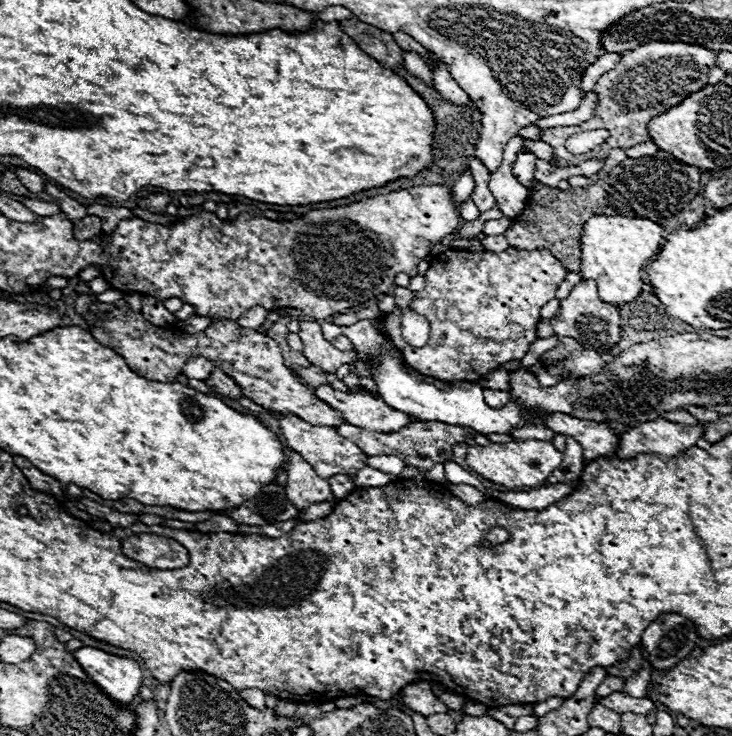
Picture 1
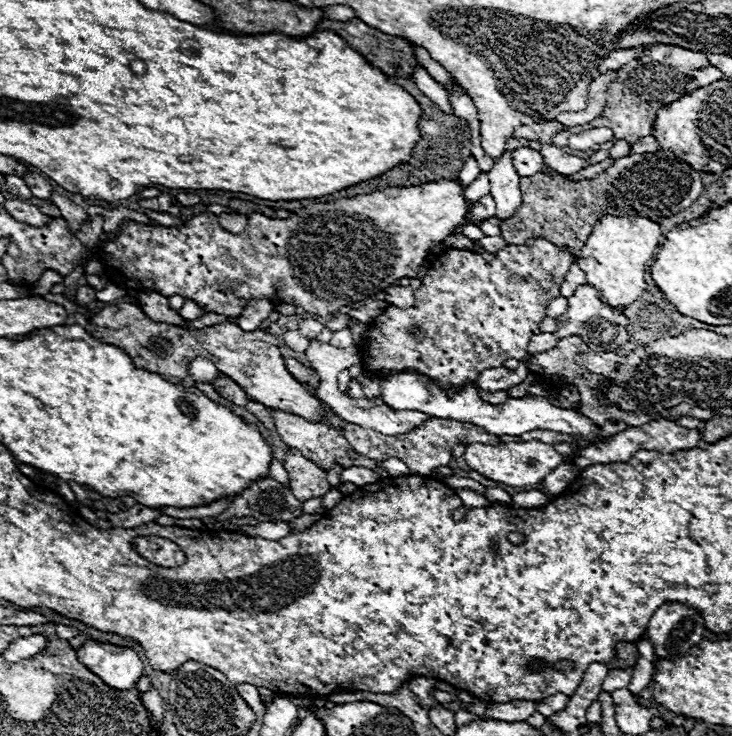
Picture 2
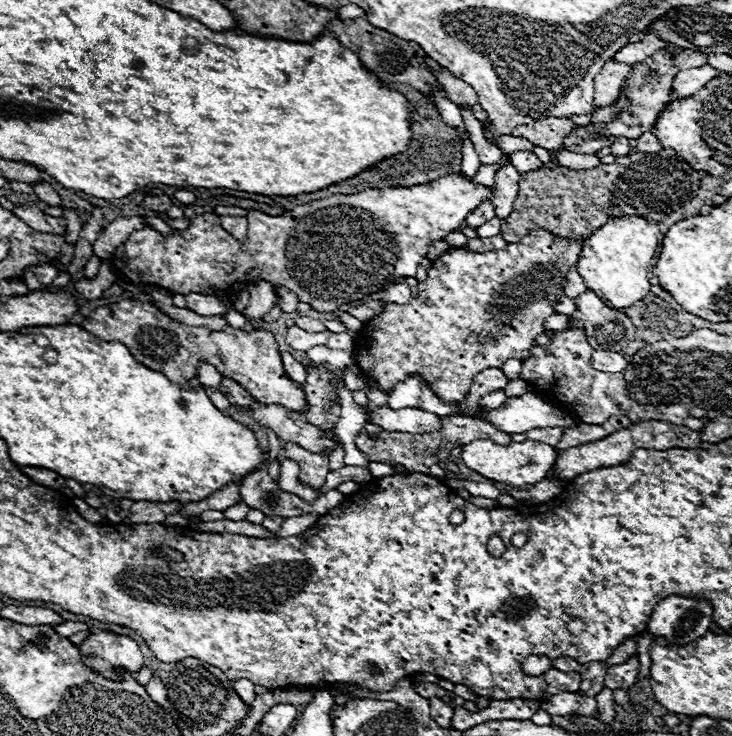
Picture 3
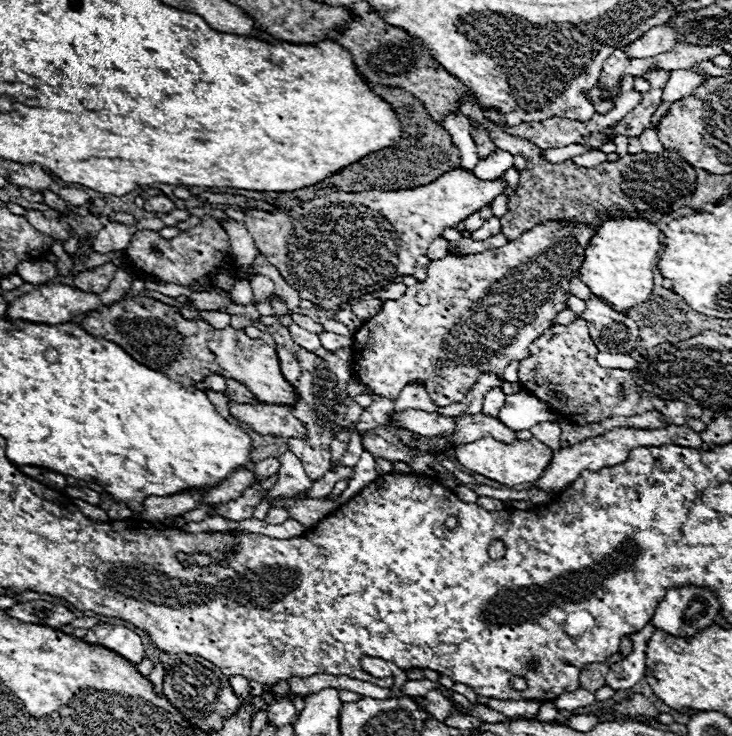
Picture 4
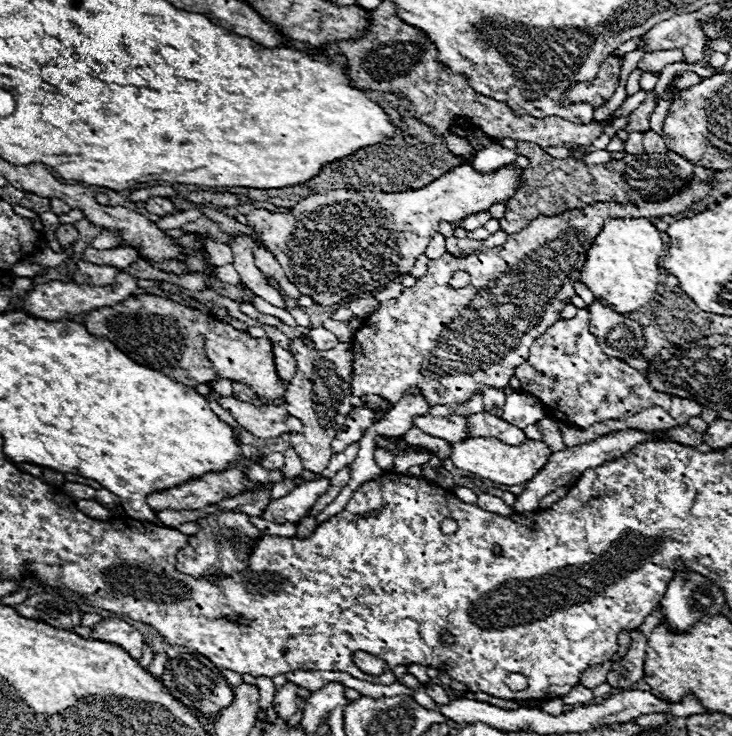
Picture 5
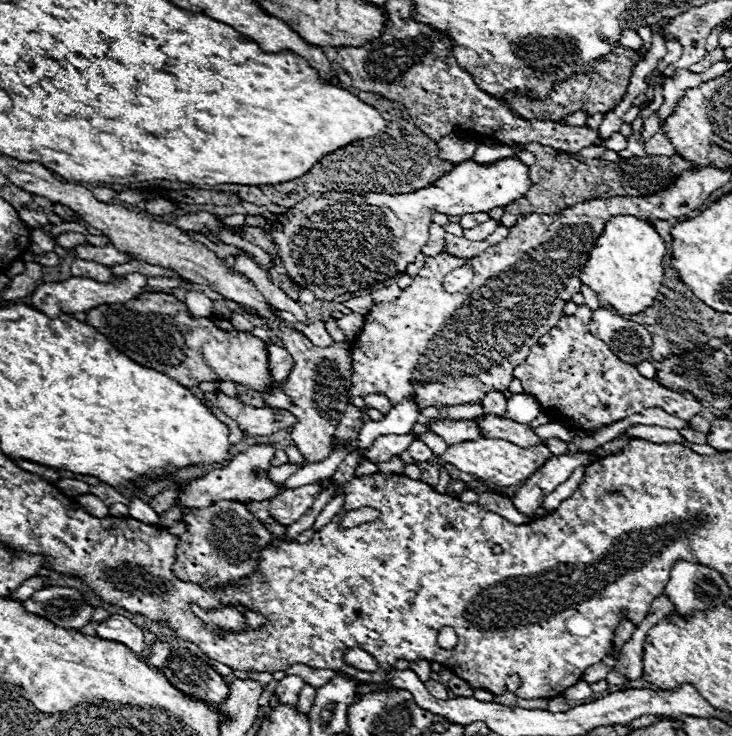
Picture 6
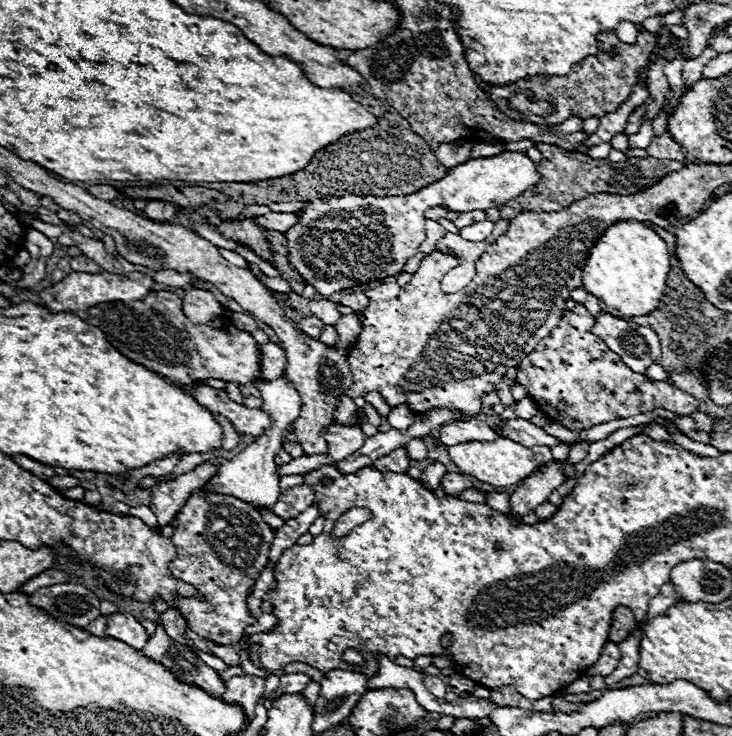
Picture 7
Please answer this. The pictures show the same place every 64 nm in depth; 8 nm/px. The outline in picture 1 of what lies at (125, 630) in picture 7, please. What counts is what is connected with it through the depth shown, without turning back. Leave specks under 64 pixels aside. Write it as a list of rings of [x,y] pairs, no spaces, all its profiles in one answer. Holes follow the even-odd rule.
[[[78,648],[74,658],[84,672],[116,702],[132,702],[142,684],[142,668],[128,656],[108,654],[98,648]]]

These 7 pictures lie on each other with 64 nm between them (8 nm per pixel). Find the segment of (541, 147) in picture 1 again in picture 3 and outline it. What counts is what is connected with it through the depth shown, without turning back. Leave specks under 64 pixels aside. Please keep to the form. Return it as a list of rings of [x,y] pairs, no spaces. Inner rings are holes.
[[[560,152],[560,166],[572,170],[588,170],[600,164],[600,158],[594,154],[574,154],[574,152]]]

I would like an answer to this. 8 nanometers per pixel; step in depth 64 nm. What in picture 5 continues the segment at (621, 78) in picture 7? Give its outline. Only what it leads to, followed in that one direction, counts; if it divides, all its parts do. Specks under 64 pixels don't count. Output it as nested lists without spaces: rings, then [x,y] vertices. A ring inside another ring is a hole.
[[[612,54],[610,58],[606,58],[606,62],[602,62],[596,78],[592,78],[590,82],[572,84],[570,90],[562,94],[562,102],[586,102],[594,106],[594,110],[604,106],[612,98],[618,86],[620,70],[622,70],[622,58]]]

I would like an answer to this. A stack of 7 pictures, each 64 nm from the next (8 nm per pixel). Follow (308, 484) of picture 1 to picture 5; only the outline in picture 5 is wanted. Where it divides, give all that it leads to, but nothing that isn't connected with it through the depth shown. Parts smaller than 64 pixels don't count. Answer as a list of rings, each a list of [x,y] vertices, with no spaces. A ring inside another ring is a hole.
[[[292,338],[290,352],[296,358],[296,372],[294,378],[286,384],[284,400],[288,402],[286,410],[294,414],[304,430],[290,434],[290,444],[296,450],[296,454],[302,458],[302,464],[306,470],[322,472],[330,458],[332,448],[330,442],[334,440],[338,428],[344,424],[348,412],[352,410],[350,398],[352,398],[352,354],[350,344],[340,342],[334,350],[314,350],[302,342],[302,338]]]

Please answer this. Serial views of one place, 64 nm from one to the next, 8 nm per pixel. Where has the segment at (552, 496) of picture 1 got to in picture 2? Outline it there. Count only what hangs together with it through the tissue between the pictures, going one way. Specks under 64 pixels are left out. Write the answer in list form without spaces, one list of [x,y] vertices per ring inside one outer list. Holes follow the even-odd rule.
[[[540,490],[512,494],[512,500],[514,500],[514,506],[520,506],[520,508],[538,508],[538,506],[550,502],[550,498],[546,494],[542,494]]]

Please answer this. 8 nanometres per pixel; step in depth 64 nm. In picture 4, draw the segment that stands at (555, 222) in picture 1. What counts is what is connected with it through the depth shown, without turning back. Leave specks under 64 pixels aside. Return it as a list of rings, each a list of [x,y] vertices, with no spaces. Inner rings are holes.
[[[464,100],[462,106],[460,106],[460,112],[464,116],[468,116],[470,120],[482,124],[488,132],[490,132],[490,138],[492,142],[500,148],[500,150],[506,150],[506,152],[518,152],[522,154],[526,160],[528,160],[528,168],[520,172],[520,182],[518,182],[518,188],[516,192],[508,198],[508,212],[500,218],[500,224],[502,224],[502,234],[508,238],[508,240],[516,240],[522,230],[528,230],[532,228],[534,224],[538,222],[544,222],[544,220],[582,220],[582,222],[594,222],[594,218],[600,214],[600,212],[608,212],[612,208],[618,208],[618,210],[646,210],[646,208],[668,208],[672,206],[676,200],[680,200],[682,196],[688,196],[696,190],[696,170],[694,166],[690,166],[684,158],[680,158],[674,150],[664,150],[664,152],[658,152],[658,154],[648,154],[648,152],[640,152],[640,154],[626,154],[622,156],[620,160],[616,162],[604,162],[596,168],[582,168],[582,166],[576,166],[572,160],[564,160],[560,164],[552,164],[548,162],[546,158],[540,156],[540,148],[534,146],[532,142],[528,140],[522,140],[522,138],[514,138],[506,132],[502,132],[498,126],[492,126],[484,116],[482,116],[482,110],[476,106],[476,102],[470,102],[470,100]]]

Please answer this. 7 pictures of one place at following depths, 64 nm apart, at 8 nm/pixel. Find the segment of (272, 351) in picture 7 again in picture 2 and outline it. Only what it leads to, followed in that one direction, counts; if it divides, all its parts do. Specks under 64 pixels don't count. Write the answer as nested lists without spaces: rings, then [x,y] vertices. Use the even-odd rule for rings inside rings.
[[[284,358],[284,362],[286,362],[286,368],[290,370],[290,374],[292,374],[298,382],[306,384],[306,382],[310,380],[310,368],[306,368],[304,364],[300,364],[300,362],[294,360],[294,358]]]

